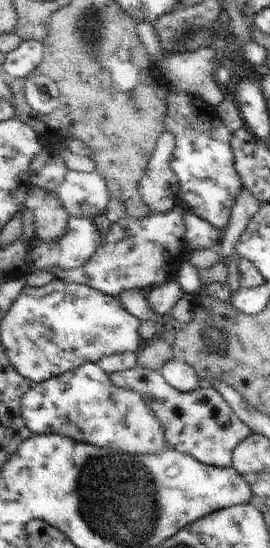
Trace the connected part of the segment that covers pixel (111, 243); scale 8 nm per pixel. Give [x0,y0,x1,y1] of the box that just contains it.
[47,199,191,298]

